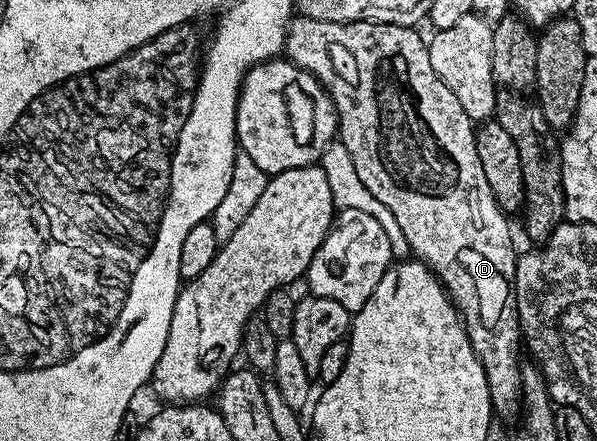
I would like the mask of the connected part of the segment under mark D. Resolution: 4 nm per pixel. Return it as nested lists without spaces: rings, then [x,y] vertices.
[[[303,16],[293,17],[288,23],[288,34],[284,38],[283,53],[287,61],[293,62],[300,70],[309,70],[311,74],[319,80],[324,91],[332,97],[332,103],[336,109],[336,120],[338,123],[338,141],[346,146],[350,152],[350,157],[354,162],[355,171],[358,172],[359,179],[384,204],[390,208],[402,233],[409,241],[411,253],[419,261],[423,262],[444,285],[449,298],[455,304],[456,310],[460,313],[460,321],[463,322],[466,332],[470,336],[470,344],[486,372],[486,384],[490,388],[490,400],[492,409],[497,415],[508,418],[511,414],[519,415],[522,410],[522,380],[520,372],[522,361],[520,362],[520,348],[522,352],[522,314],[516,310],[516,259],[518,249],[512,243],[512,230],[508,227],[506,214],[496,202],[494,193],[490,190],[489,181],[486,180],[482,170],[481,161],[478,160],[478,151],[475,144],[476,131],[474,123],[466,112],[462,112],[462,104],[458,104],[458,96],[442,84],[434,72],[434,67],[430,65],[430,52],[425,35],[420,35],[419,29],[410,26],[399,26],[398,24],[378,24],[377,22],[351,22],[350,24],[334,24],[330,20],[310,20]]]

